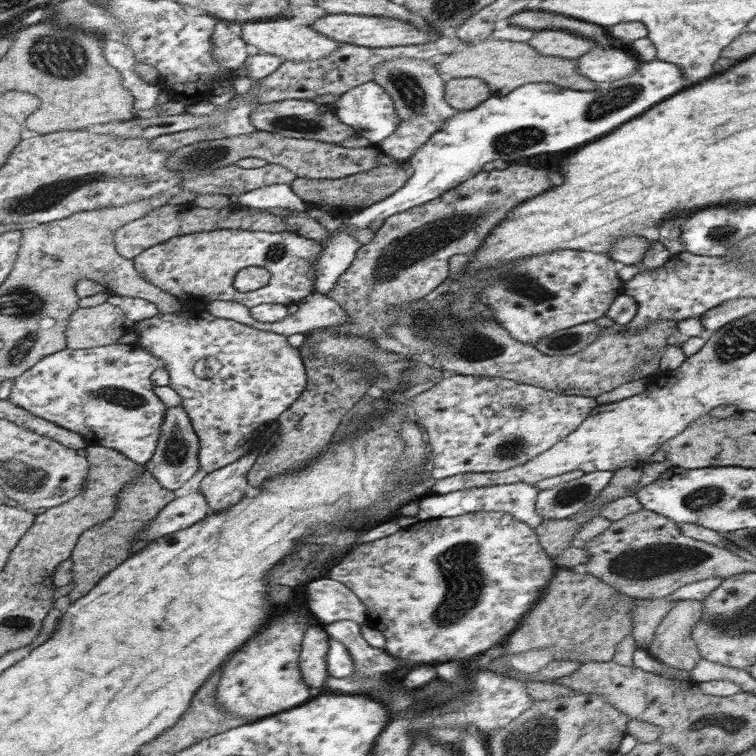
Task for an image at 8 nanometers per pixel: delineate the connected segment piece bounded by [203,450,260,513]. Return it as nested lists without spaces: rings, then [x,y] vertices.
[[[260,450],[207,475],[203,485],[214,512],[222,512],[230,506],[235,507],[246,498],[248,488],[252,488],[250,471],[256,465],[259,456]]]

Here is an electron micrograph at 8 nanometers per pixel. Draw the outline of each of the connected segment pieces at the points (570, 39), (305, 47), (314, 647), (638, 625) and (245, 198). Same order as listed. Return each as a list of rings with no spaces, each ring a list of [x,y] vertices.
[[[562,30],[536,32],[536,36],[530,38],[528,44],[534,46],[536,51],[542,50],[542,54],[550,54],[550,57],[560,56],[560,58],[578,58],[586,54],[590,48],[594,48],[594,42],[572,36]]]
[[[280,16],[280,18],[265,21],[250,21],[242,25],[241,30],[248,45],[257,47],[262,53],[282,56],[285,61],[307,62],[310,60],[313,62],[329,57],[334,50],[339,48],[339,43],[334,39],[320,33],[310,25],[296,24],[292,21],[291,16]]]
[[[311,624],[302,642],[301,670],[305,682],[314,688],[324,688],[329,677],[329,635],[318,624]]]
[[[667,597],[653,600],[635,600],[637,606],[630,611],[630,617],[634,621],[632,636],[636,640],[638,648],[648,650],[650,642],[653,642],[658,625],[664,620],[666,614],[673,609],[675,602]]]
[[[288,183],[258,188],[247,194],[236,194],[230,198],[233,204],[251,209],[286,208],[298,212],[307,212],[310,208],[305,200],[294,194]]]

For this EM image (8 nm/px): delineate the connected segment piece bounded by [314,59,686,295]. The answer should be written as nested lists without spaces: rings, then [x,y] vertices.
[[[655,59],[641,63],[635,74],[613,82],[598,82],[594,90],[572,90],[551,83],[531,83],[514,89],[505,96],[491,96],[473,110],[462,111],[449,119],[408,161],[414,173],[397,193],[342,218],[342,228],[330,233],[330,238],[322,242],[322,253],[316,258],[316,291],[327,295],[340,281],[342,274],[353,263],[361,244],[356,242],[354,233],[369,227],[374,220],[386,220],[395,214],[424,205],[444,193],[463,185],[482,170],[486,162],[506,162],[528,165],[558,172],[558,153],[582,142],[592,142],[594,138],[612,132],[630,118],[640,116],[654,104],[666,100],[686,85],[682,69],[674,64]]]

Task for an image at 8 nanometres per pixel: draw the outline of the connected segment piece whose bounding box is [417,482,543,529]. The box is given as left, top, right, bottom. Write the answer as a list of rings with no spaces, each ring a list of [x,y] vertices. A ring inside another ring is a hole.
[[[516,482],[512,484],[488,485],[482,487],[466,488],[453,493],[436,495],[419,499],[418,520],[453,517],[464,514],[484,512],[506,512],[512,514],[520,522],[526,522],[527,526],[536,528],[542,524],[543,518],[536,512],[536,497],[539,490],[533,483]]]

